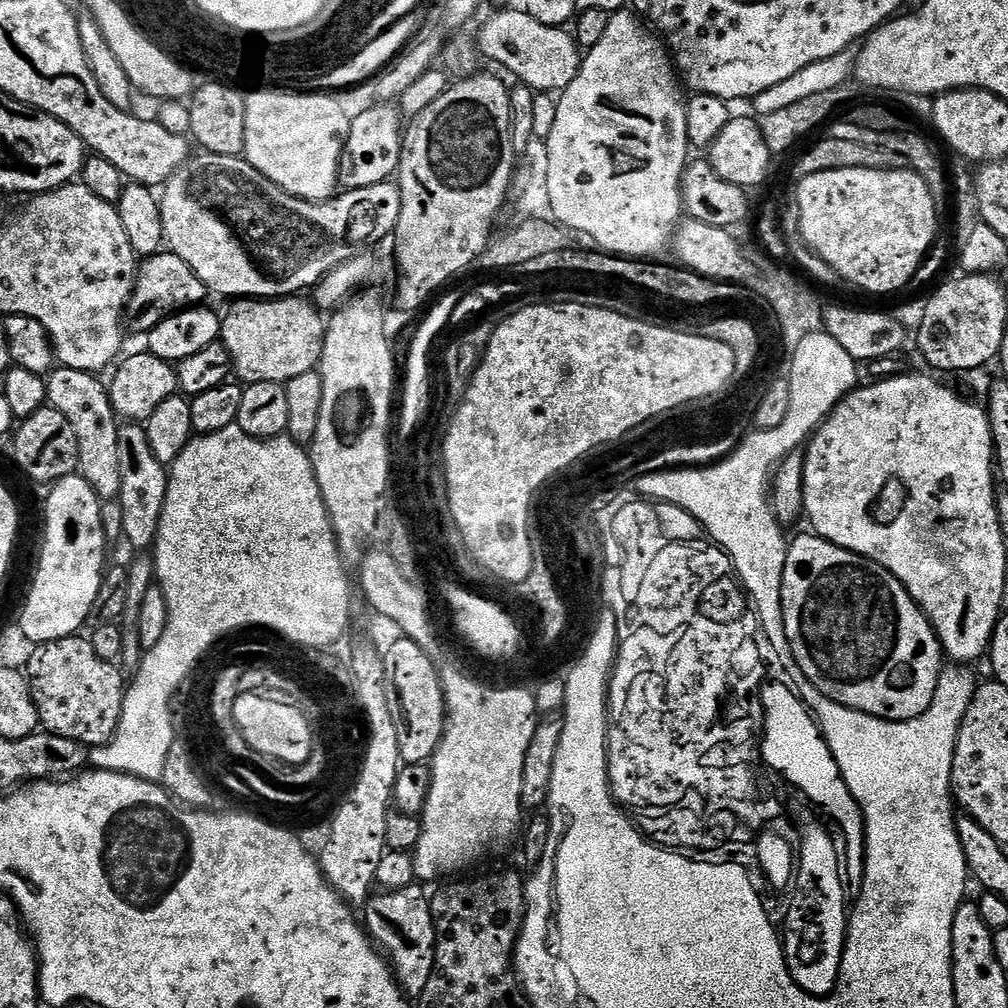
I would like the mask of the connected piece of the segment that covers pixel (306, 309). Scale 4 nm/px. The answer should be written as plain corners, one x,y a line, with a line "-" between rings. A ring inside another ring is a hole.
299,295
240,298
228,313
223,313
220,340
230,354
237,381
245,385
258,382
285,385
290,378
298,378
298,374
319,369
326,320
311,299
300,299
304,298

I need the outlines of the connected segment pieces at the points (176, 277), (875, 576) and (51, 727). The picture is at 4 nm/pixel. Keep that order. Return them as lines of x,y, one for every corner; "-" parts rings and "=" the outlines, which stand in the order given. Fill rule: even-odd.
161,250
154,256
149,256
136,269
136,281
132,287
132,296
128,299
128,310
126,313
126,324
140,334
146,334
158,322
182,308
196,306
206,296
203,282
178,258
171,250
=
807,535
798,537
796,541
793,539
789,543
786,566
782,574
782,614
785,615
786,638
789,639
797,666
800,667
806,679
823,696
838,702
842,706
876,716
885,722
911,722
914,718
918,718
928,709
934,698
942,667
940,639
936,637
931,622
920,607
916,605
911,594
904,589
902,582
898,582
898,578
894,578
894,574
887,572
882,565
875,564
873,560
868,560
866,557
854,554
845,548
839,548
829,540
823,540
820,536
=
67,636
48,644
35,645
26,665
26,675
38,708
41,729
45,733
76,740
88,748
103,747
109,743
121,720
126,678
124,680
123,671
113,661
98,658
92,642
87,637
82,637

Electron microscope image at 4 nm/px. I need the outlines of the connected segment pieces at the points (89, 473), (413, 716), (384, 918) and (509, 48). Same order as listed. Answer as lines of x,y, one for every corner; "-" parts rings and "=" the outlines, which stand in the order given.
57,367
47,377
48,404
57,408
60,413
74,426
74,438
78,438
78,474
90,482
90,486
96,491
101,501
110,501
119,497
122,490
122,470
118,459
118,430
120,424
116,412
112,409
112,403
108,397
108,389
105,381
100,381
99,375
73,368
=
407,638
397,639
382,652
386,702
397,730
401,761
404,764
422,764
431,761
444,733
445,710
441,673
436,670
433,657
424,652
418,642
=
413,884
406,888
381,891
381,896
376,894
369,899
362,912
368,935
386,953
400,989
409,998
418,998
426,990
426,982
430,982
434,974
436,957
436,927
432,921
430,896
421,888
421,885
=
526,10
520,12
496,12
488,21
484,20
480,25
479,52
485,61
493,60
501,64
508,72
517,76
523,87
532,89
537,94
559,94
578,78
578,70
582,59
582,49
576,43
575,35
567,27
546,26
538,22

